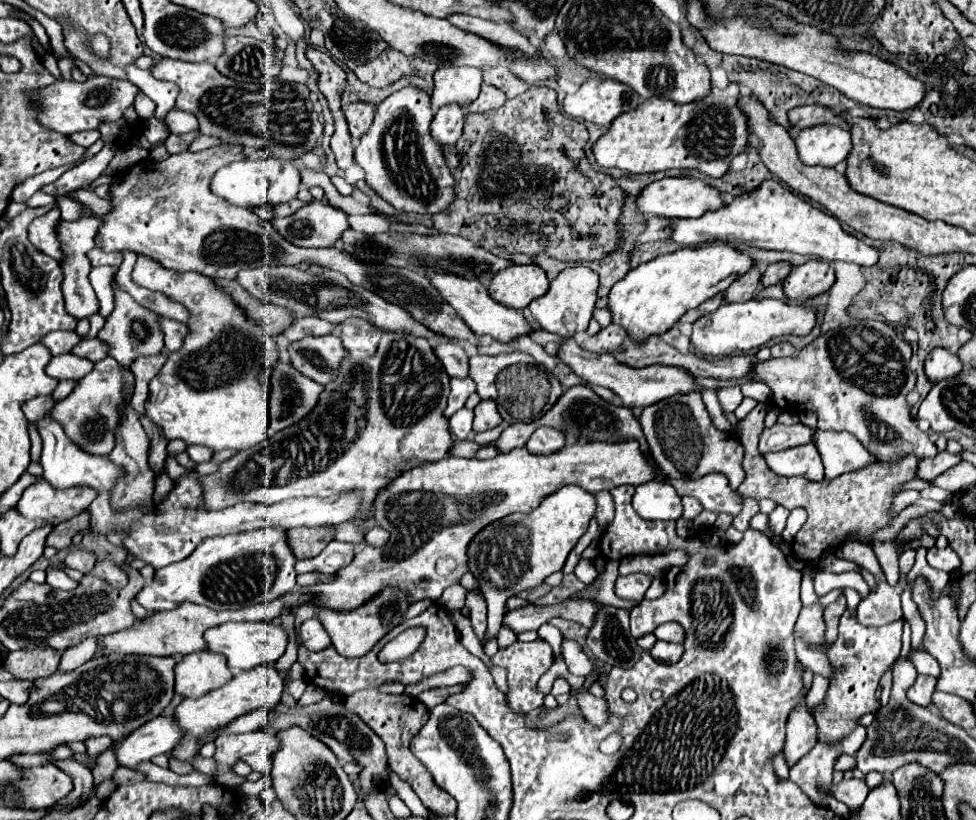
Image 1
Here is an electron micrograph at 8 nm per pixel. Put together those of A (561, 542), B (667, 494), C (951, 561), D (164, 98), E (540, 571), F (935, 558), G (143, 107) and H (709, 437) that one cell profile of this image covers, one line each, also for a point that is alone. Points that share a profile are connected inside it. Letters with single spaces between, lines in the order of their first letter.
A E
B
C F
D
G
H

